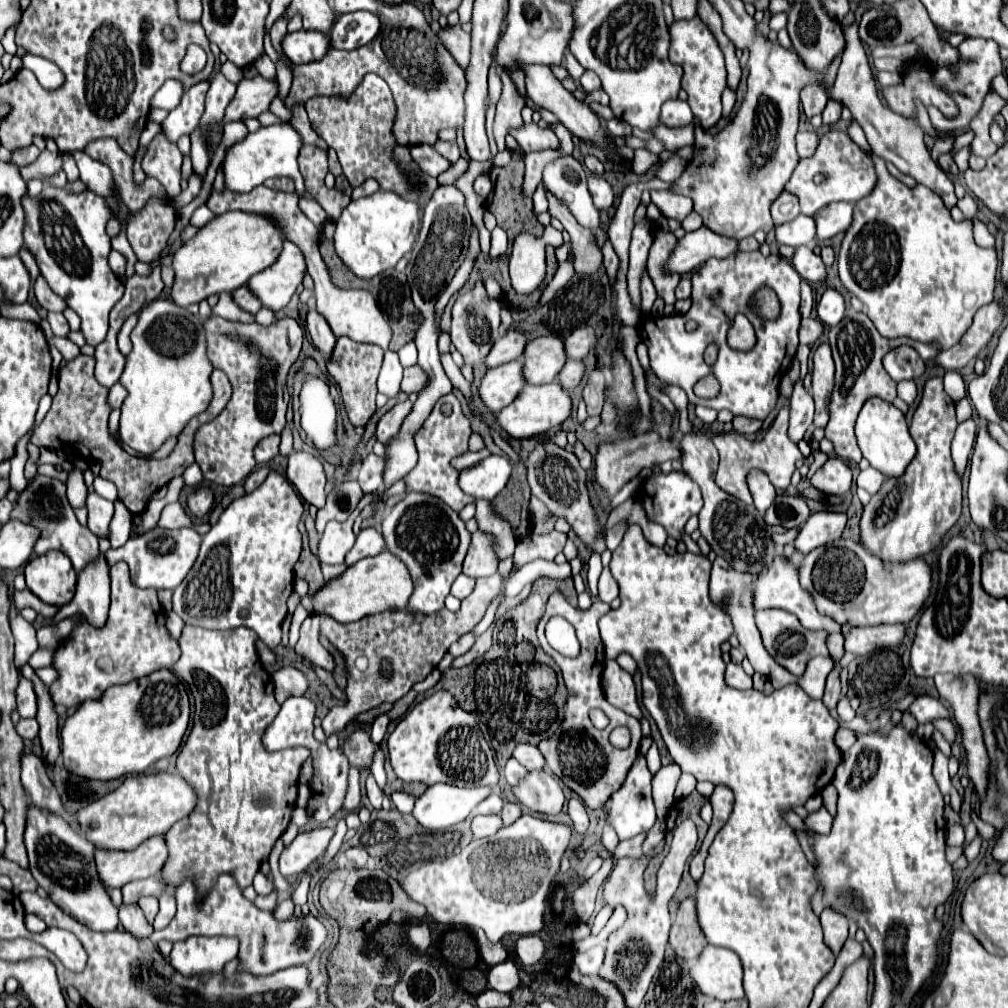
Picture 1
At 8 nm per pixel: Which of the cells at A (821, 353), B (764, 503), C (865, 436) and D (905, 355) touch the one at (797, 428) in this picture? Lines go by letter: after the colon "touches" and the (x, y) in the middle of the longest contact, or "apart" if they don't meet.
A: touches (814, 406)
B: apart
C: apart
D: apart

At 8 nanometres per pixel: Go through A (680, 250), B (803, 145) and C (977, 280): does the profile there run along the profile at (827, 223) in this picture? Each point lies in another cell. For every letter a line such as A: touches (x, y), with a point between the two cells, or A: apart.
A: apart
B: apart
C: touches (852, 217)

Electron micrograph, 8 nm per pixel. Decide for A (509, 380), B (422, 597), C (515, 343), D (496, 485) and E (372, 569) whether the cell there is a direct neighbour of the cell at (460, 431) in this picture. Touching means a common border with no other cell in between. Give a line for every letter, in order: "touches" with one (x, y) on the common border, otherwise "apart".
A: apart
B: touches (437, 497)
C: apart
D: touches (461, 488)
E: apart

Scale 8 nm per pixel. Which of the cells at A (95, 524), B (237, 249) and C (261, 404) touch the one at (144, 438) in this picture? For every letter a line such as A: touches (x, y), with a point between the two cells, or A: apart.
A: apart
B: touches (177, 303)
C: touches (206, 347)

